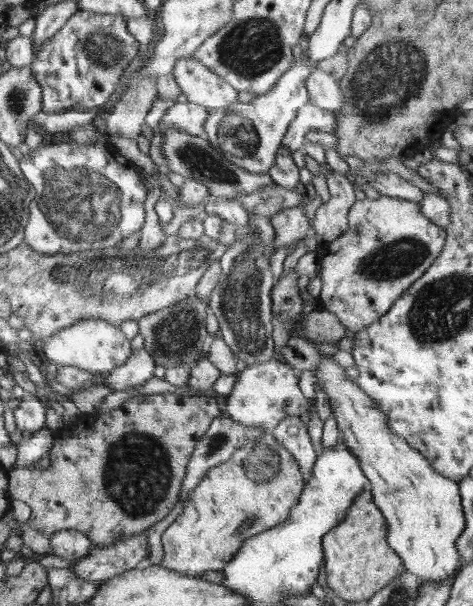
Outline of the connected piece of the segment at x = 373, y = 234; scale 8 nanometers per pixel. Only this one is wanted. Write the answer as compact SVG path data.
M380 196L379 199L367 199L360 198L350 210L349 214L349 228L346 232L336 239L335 241L331 241L327 243L324 250L324 255L316 256L316 258L321 258L319 263L321 265L320 277L322 281L321 292L319 295L319 301L322 304L322 308L329 310L331 313L337 315L339 321L345 325L345 327L352 332L363 331L363 329L367 329L373 323L373 321L377 321L391 305L393 305L393 301L395 299L399 299L399 295L403 295L405 293L405 289L415 281L415 279L419 279L423 272L431 263L433 263L433 259L439 255L439 251L441 251L441 247L445 245L445 230L442 226L435 225L434 222L427 218L425 215L421 213L421 207L417 202L411 202L408 200L403 200L402 198L395 198L389 196Z

